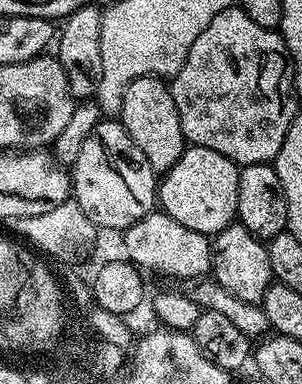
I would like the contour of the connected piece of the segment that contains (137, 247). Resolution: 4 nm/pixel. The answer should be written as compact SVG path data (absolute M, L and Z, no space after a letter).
M163 210L151 212L136 220L123 229L122 236L123 255L141 270L149 268L160 276L173 276L176 280L188 280L187 282L195 282L209 275L214 251L209 237L182 226L182 222L174 222L174 218L167 216Z

